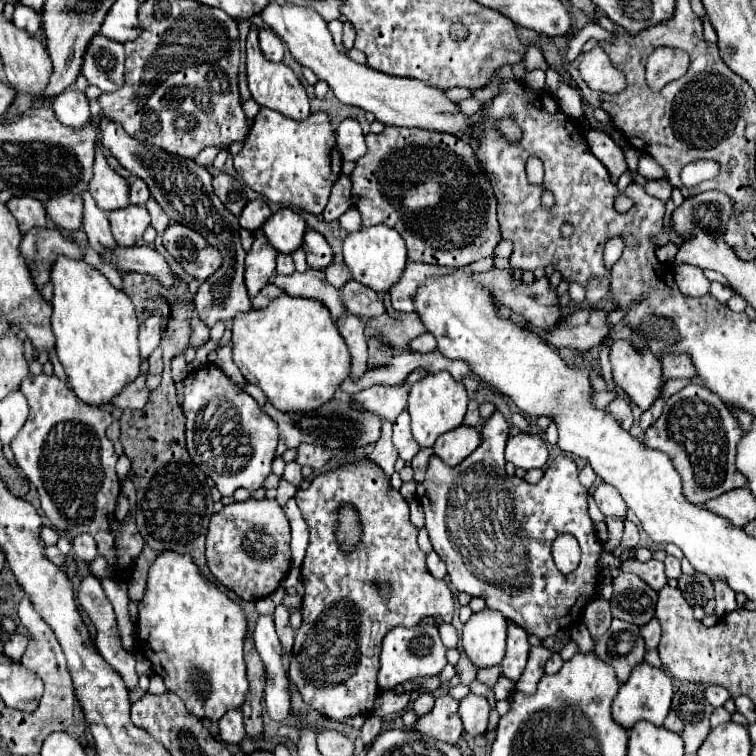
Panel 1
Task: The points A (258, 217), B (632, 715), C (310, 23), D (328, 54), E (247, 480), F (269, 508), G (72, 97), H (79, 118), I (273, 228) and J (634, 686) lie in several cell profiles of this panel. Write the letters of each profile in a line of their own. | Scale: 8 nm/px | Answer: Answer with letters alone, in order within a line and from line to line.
A
B J
C D
E
F
G H
I

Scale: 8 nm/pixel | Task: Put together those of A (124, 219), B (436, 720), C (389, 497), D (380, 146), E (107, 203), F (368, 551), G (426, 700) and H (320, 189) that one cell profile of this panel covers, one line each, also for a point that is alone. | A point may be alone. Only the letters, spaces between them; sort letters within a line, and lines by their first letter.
A
B
C F
D
E
G
H

